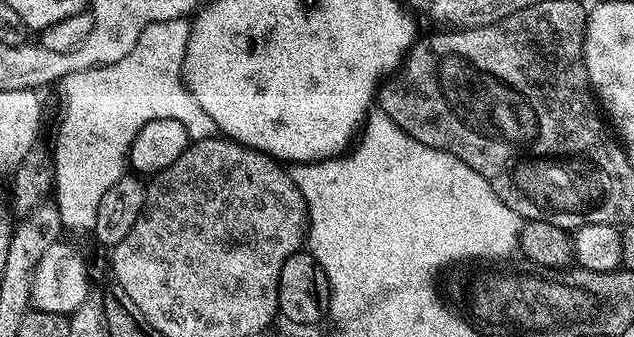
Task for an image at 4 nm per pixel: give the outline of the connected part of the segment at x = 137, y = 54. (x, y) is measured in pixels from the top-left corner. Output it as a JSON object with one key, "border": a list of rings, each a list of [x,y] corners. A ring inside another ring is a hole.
{"border":[[[187,18],[174,21],[152,23],[138,37],[132,52],[122,61],[105,67],[95,67],[82,73],[70,73],[70,77],[60,80],[60,124],[56,127],[56,148],[51,148],[52,182],[54,184],[54,206],[60,214],[64,231],[88,231],[96,226],[98,201],[106,194],[126,171],[128,147],[134,141],[138,129],[155,119],[173,119],[186,125],[189,140],[210,139],[217,134],[210,113],[194,101],[194,97],[184,86],[184,58],[192,29]]]}

